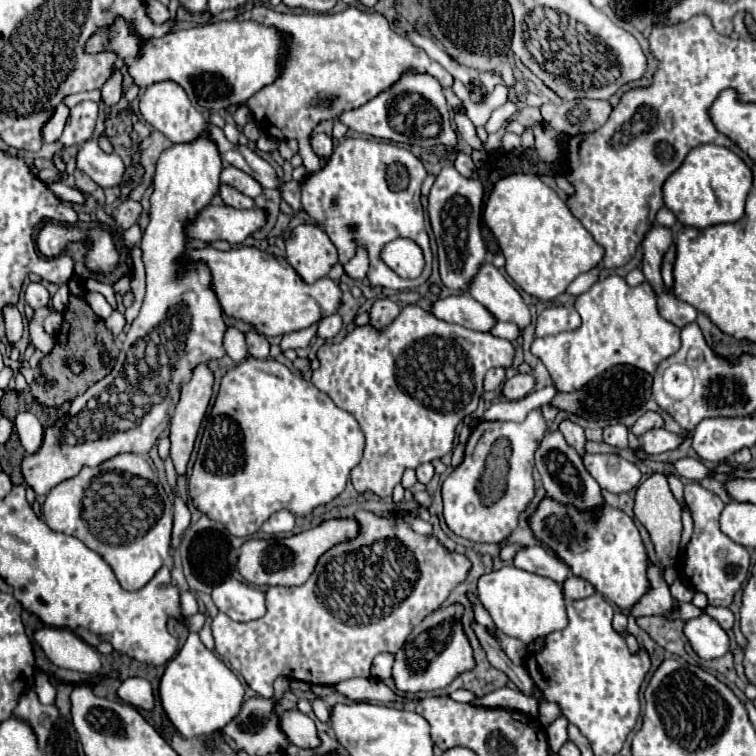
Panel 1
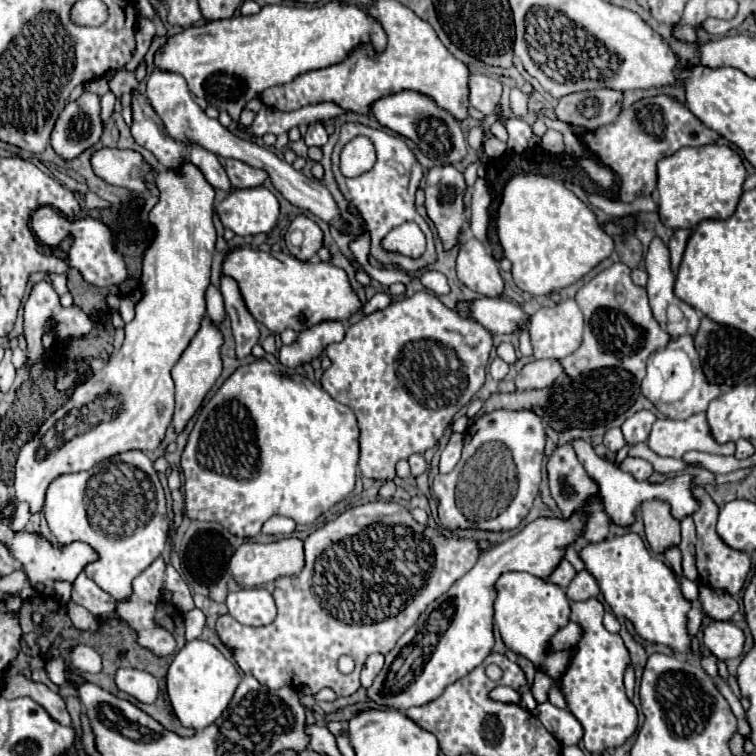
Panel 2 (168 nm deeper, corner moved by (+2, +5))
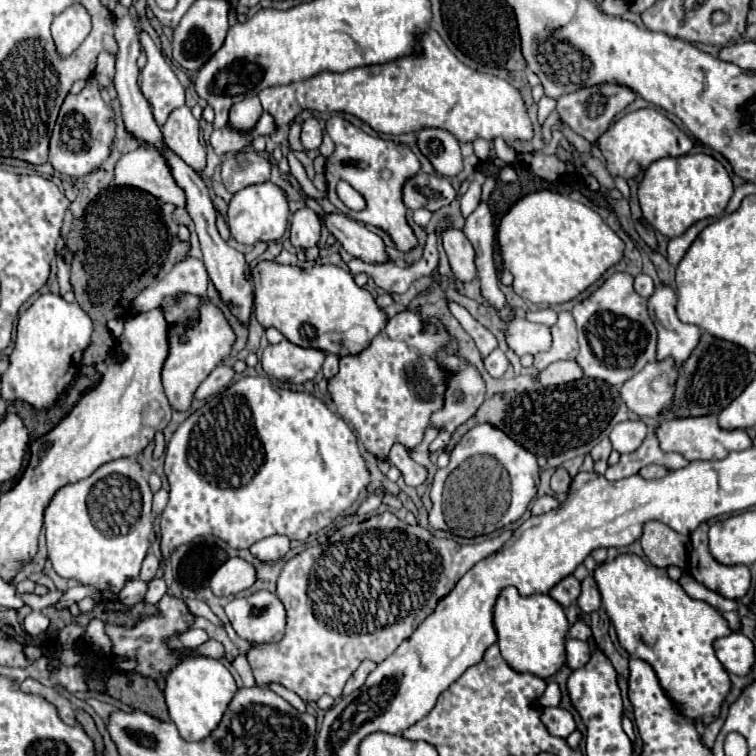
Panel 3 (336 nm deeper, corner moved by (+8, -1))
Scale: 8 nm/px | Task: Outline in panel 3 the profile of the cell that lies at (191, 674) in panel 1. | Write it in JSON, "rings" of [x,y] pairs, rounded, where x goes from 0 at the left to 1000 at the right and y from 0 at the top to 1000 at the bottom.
{"rings":[[[249,869],[238,874],[222,893],[217,914],[225,951],[233,956],[238,975],[243,980],[267,980],[275,975],[288,962],[312,914],[312,901],[294,874],[278,869]]]}

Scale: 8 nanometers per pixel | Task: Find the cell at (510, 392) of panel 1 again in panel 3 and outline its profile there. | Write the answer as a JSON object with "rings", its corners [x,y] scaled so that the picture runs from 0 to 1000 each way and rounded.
{"rings":[[[735,478],[714,493],[714,509],[746,509],[762,501],[770,501],[770,485],[762,478]]]}

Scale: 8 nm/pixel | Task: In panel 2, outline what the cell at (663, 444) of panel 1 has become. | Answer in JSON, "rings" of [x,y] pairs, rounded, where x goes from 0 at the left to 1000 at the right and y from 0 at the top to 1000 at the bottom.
{"rings":[[[921,546],[902,557],[870,554],[862,562],[857,589],[876,604],[902,604],[910,597],[971,602],[971,586],[944,586],[931,546]]]}

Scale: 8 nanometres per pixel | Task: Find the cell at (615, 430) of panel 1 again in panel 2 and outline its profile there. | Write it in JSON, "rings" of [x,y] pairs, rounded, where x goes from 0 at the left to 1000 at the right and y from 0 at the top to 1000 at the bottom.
{"rings":[[[812,565],[812,567],[807,567],[807,570],[799,575],[799,589],[802,589],[810,599],[815,599],[817,594],[823,594],[823,591],[828,589],[820,565]]]}

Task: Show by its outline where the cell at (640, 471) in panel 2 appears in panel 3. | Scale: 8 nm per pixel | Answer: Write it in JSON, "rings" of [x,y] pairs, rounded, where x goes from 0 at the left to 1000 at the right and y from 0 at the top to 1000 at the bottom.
{"rings":[[[857,615],[857,618],[852,618],[849,623],[847,623],[847,628],[852,631],[852,634],[870,634],[870,631],[878,631],[878,628],[884,628],[886,623],[881,620],[881,618],[876,618],[876,615]]]}

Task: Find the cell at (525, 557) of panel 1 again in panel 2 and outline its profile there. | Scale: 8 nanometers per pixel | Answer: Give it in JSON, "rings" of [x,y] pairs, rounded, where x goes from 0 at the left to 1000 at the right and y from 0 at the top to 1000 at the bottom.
{"rings":[[[743,739],[743,742],[738,745],[738,750],[728,758],[725,769],[728,769],[728,771],[735,771],[735,774],[741,774],[741,776],[751,776],[751,771],[757,769],[759,761],[762,761],[759,750],[757,750],[749,739]]]}

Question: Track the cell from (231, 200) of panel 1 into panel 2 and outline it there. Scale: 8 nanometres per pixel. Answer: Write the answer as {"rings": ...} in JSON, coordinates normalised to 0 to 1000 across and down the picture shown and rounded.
{"rings":[[[254,192],[254,202],[251,202],[251,213],[262,221],[267,221],[267,229],[272,234],[272,239],[283,247],[283,250],[294,250],[294,253],[304,253],[307,245],[304,245],[304,237],[296,226],[296,221],[291,218],[288,208],[267,194],[257,194]]]}

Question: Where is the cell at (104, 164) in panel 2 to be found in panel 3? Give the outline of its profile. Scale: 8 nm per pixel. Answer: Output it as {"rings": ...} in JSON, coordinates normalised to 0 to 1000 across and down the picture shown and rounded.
{"rings":[[[188,189],[153,216],[153,245],[172,245],[201,255],[212,266],[246,274],[246,255],[228,234],[214,197]]]}

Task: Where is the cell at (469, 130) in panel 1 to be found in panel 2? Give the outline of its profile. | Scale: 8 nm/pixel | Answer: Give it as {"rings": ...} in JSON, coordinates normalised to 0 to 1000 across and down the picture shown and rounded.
{"rings":[[[648,176],[648,184],[640,184],[640,202],[646,208],[661,208],[664,202],[669,202],[669,189],[664,189]]]}

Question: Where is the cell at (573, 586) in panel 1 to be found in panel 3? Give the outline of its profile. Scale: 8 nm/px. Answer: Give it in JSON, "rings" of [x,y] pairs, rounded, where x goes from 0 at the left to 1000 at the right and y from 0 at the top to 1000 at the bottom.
{"rings":[[[778,761],[770,769],[770,784],[767,784],[767,790],[765,790],[762,798],[775,811],[783,811],[783,808],[794,806],[794,782],[791,782],[791,774],[788,774],[788,769],[786,769],[783,761]]]}

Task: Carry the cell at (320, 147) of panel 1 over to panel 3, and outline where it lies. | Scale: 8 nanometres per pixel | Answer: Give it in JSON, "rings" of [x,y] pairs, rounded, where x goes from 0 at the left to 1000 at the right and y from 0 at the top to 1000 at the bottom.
{"rings":[[[405,157],[399,165],[399,192],[402,197],[421,197],[426,189],[426,168],[421,157]]]}

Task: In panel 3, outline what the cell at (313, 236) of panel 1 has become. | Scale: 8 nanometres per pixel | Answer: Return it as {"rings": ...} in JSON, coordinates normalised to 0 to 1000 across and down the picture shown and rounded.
{"rings":[[[397,274],[384,290],[384,319],[389,327],[415,327],[423,316],[426,292],[421,282],[410,274]]]}

